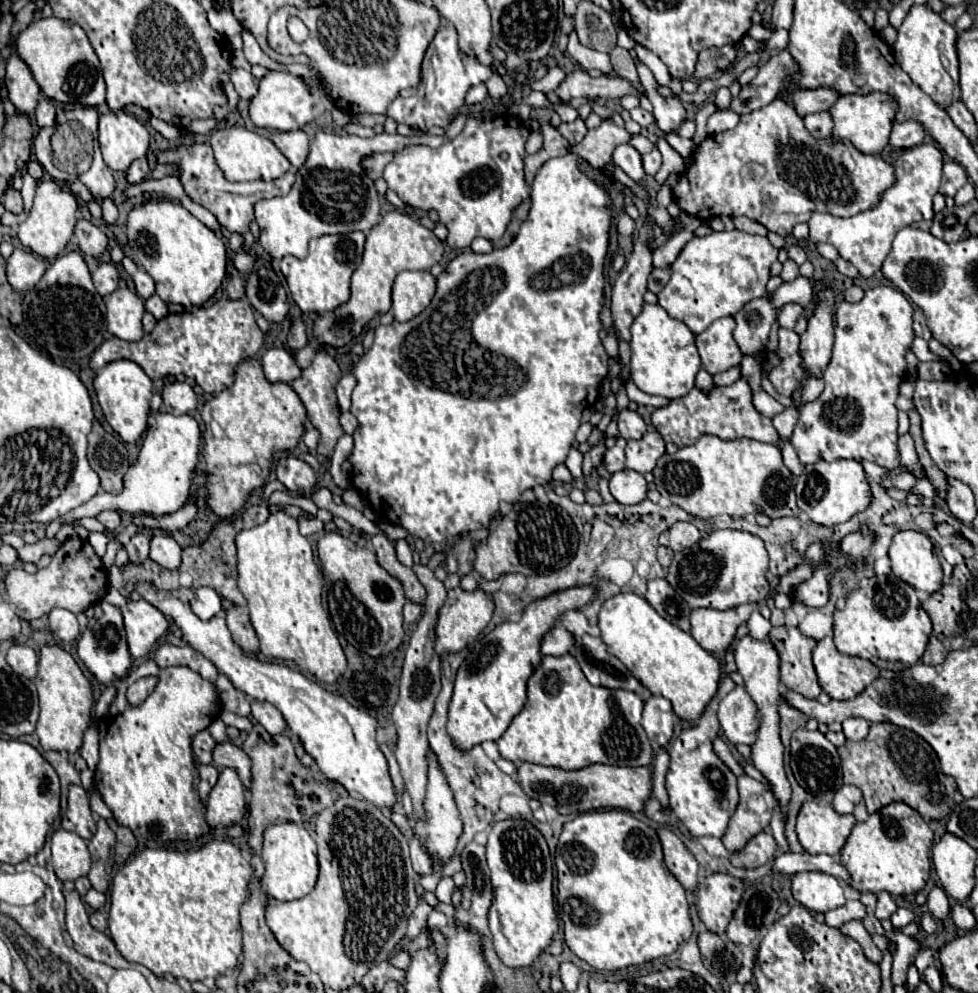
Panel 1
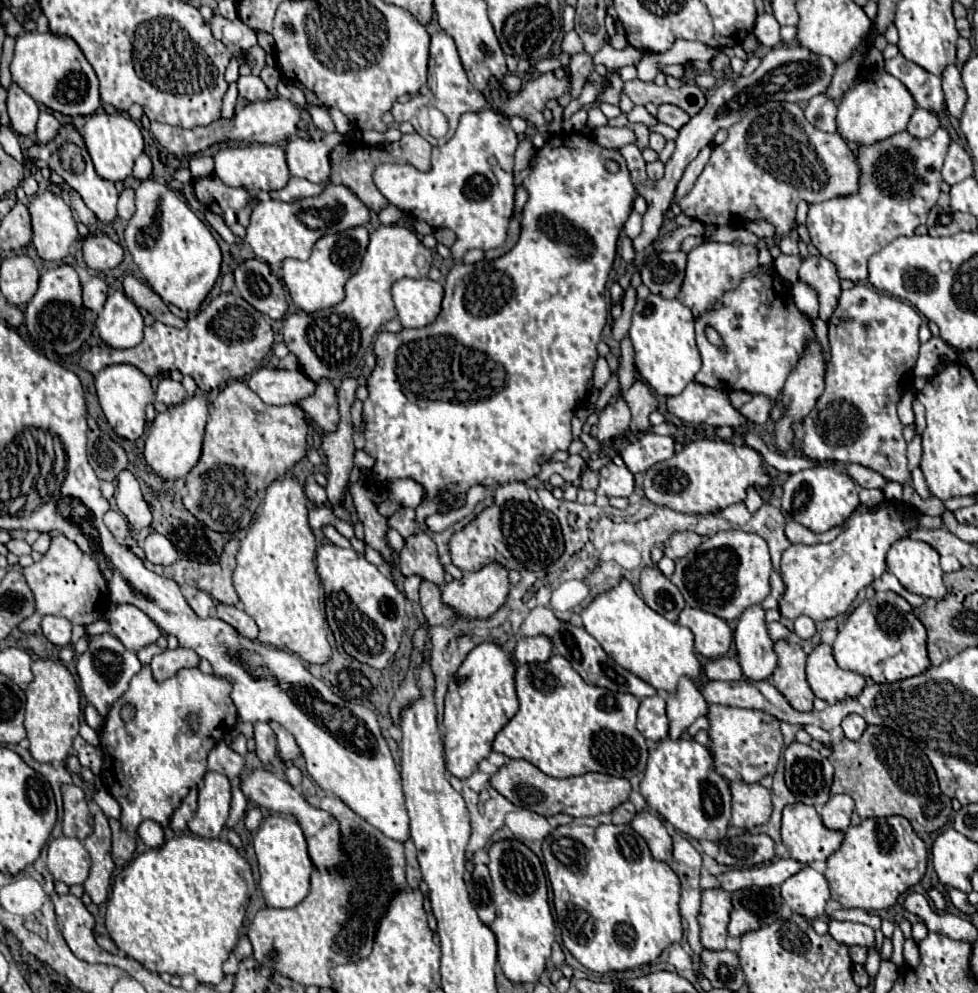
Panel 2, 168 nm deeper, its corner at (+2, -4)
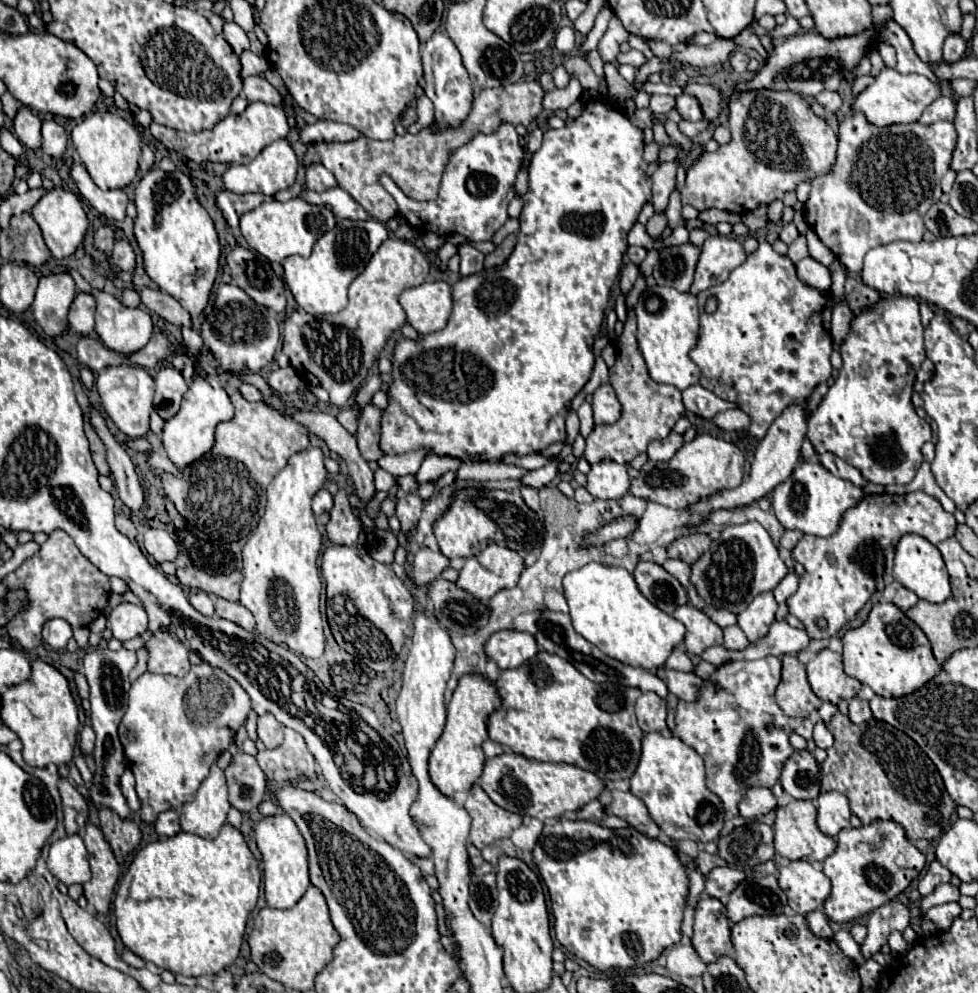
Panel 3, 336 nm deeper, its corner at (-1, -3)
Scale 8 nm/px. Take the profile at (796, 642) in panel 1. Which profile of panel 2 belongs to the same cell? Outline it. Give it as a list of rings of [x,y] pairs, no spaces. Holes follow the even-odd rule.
[[[786,639],[774,643],[778,655],[778,667],[772,675],[776,689],[798,711],[812,711],[814,693],[806,681],[806,653],[800,645],[792,645]]]

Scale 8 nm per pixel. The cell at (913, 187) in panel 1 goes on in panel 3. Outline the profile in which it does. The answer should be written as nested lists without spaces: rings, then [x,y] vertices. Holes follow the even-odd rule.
[[[851,112],[843,116],[837,132],[837,158],[833,168],[827,174],[821,174],[813,180],[813,188],[805,202],[803,214],[807,224],[817,232],[819,240],[839,258],[839,262],[849,270],[859,274],[863,268],[865,254],[879,246],[895,240],[921,242],[925,224],[923,216],[933,202],[939,202],[941,196],[941,178],[949,170],[951,156],[957,144],[957,132],[953,122],[935,122],[935,124],[893,124],[893,126],[875,126],[863,112]],[[869,200],[879,200],[875,206],[869,206]]]

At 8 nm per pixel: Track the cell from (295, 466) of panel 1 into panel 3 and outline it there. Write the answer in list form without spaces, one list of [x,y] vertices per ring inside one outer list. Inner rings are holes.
[[[319,490],[313,498],[313,514],[319,516],[323,512],[331,512],[333,508],[333,496],[327,490]]]

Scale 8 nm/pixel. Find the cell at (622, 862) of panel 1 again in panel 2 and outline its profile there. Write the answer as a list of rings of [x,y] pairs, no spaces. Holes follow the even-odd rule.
[[[562,825],[544,839],[542,851],[564,947],[590,971],[624,971],[652,963],[666,947],[682,939],[680,881],[668,865],[652,857],[646,841],[630,825]]]

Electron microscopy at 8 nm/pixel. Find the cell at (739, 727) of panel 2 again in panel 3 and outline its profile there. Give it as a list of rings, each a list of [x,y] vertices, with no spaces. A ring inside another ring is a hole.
[[[765,656],[761,660],[729,660],[721,664],[709,678],[703,680],[699,696],[695,702],[679,700],[673,736],[691,746],[703,760],[707,768],[707,788],[719,796],[727,814],[737,816],[737,804],[751,786],[773,788],[783,772],[785,760],[793,754],[789,742],[791,726],[789,718],[783,716],[781,708],[775,704],[775,688],[781,680],[781,658]]]

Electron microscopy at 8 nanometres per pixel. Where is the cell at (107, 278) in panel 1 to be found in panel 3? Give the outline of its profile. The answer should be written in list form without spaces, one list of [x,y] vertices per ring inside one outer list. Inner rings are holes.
[[[81,292],[75,296],[71,308],[69,308],[69,334],[85,336],[95,328],[95,298],[87,292]]]

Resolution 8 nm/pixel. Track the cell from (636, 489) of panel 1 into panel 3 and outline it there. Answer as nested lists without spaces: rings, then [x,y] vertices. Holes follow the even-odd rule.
[[[599,460],[591,464],[591,470],[585,474],[591,496],[607,500],[607,498],[623,498],[629,490],[629,474],[625,464],[617,464],[613,460]]]

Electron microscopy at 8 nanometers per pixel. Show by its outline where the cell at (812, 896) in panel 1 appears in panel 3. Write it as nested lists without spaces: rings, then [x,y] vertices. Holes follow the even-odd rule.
[[[795,860],[781,868],[779,886],[797,914],[807,914],[821,908],[823,900],[831,892],[829,878],[821,870],[815,870],[807,860]]]

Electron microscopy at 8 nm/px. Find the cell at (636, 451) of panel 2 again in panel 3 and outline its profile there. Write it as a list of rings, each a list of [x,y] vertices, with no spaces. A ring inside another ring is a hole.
[[[671,432],[671,436],[667,436],[665,440],[655,440],[655,444],[649,444],[647,454],[649,454],[649,460],[667,462],[681,446],[683,446],[683,436],[677,432]]]

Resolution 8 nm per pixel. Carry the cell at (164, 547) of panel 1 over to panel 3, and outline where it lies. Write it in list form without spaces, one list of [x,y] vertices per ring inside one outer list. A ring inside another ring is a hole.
[[[147,528],[143,546],[155,562],[165,562],[165,560],[177,558],[177,542],[169,536],[169,532],[165,532],[161,528]]]

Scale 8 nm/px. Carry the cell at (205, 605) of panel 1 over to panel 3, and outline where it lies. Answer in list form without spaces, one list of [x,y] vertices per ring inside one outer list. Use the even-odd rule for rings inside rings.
[[[203,590],[191,592],[191,594],[189,594],[189,602],[191,602],[191,606],[193,606],[195,610],[199,610],[203,616],[213,616],[213,612],[215,612],[209,594],[203,592]]]

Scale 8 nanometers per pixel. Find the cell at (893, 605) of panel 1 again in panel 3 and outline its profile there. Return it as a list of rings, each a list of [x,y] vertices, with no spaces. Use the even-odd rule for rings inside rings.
[[[877,602],[861,628],[845,632],[843,656],[845,672],[883,698],[913,694],[941,672],[941,664],[935,660],[923,630],[891,602]]]

